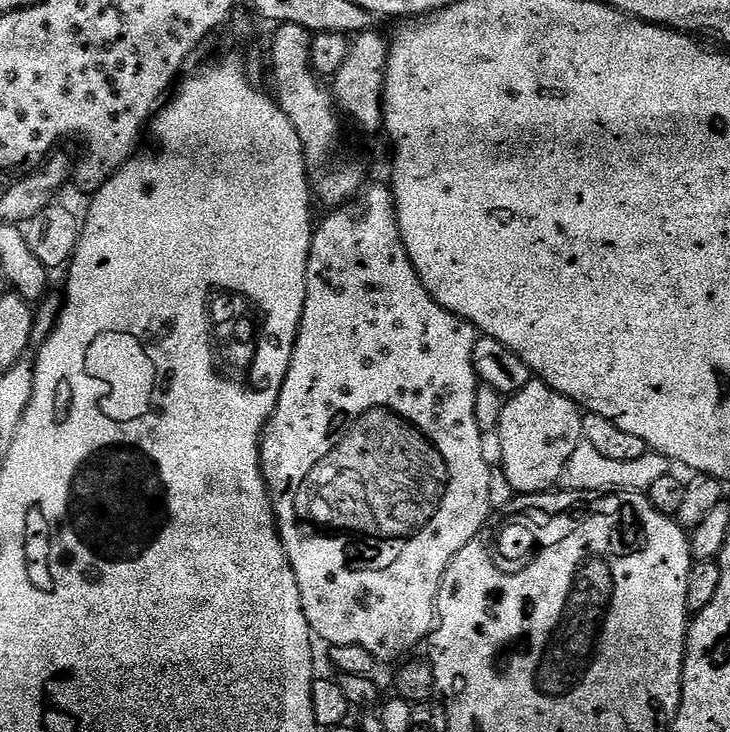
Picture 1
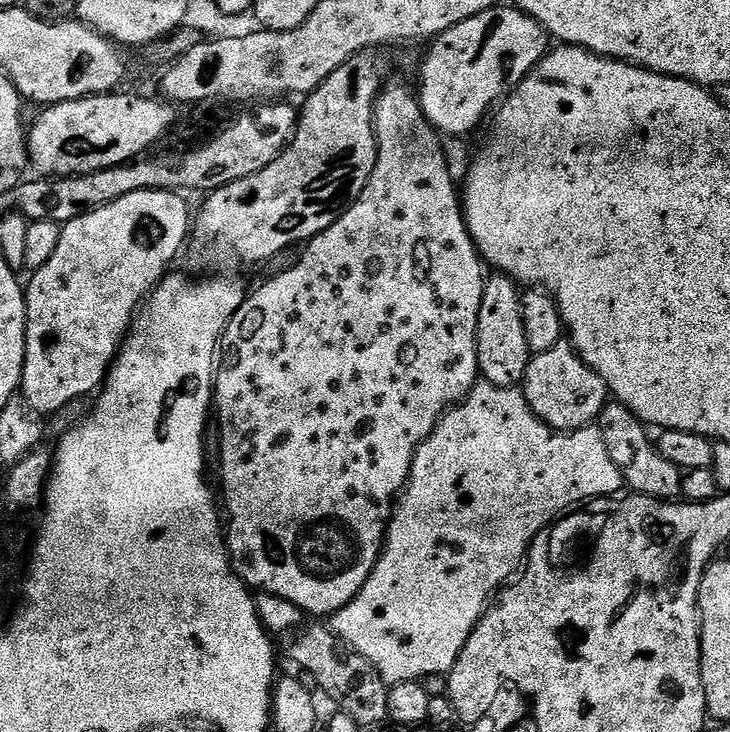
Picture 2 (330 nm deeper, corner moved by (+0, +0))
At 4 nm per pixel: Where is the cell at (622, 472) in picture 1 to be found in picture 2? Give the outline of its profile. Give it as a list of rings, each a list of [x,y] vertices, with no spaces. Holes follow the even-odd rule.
[[[477,382],[472,388],[472,393],[461,404],[444,413],[430,438],[420,444],[414,454],[408,483],[404,485],[404,490],[395,501],[388,517],[384,533],[384,550],[360,593],[346,607],[330,617],[333,634],[358,654],[362,654],[366,662],[375,666],[376,673],[389,686],[411,680],[420,682],[425,679],[423,676],[443,677],[451,672],[458,654],[462,654],[462,646],[466,646],[468,635],[476,629],[476,623],[483,618],[490,601],[523,569],[529,548],[538,532],[553,523],[561,514],[567,513],[573,506],[580,506],[600,497],[615,497],[619,488],[622,488],[620,471],[618,466],[614,466],[614,462],[610,462],[610,453],[602,443],[599,427],[589,426],[579,428],[576,432],[554,434],[553,429],[532,413],[519,387],[499,388],[487,382]]]

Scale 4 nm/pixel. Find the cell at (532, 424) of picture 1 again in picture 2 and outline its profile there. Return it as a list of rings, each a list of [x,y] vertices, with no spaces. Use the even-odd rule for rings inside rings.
[[[562,338],[558,346],[535,353],[529,359],[522,391],[532,413],[560,434],[576,432],[599,421],[600,411],[610,400],[608,387],[602,378],[590,366],[586,366],[567,338]]]

